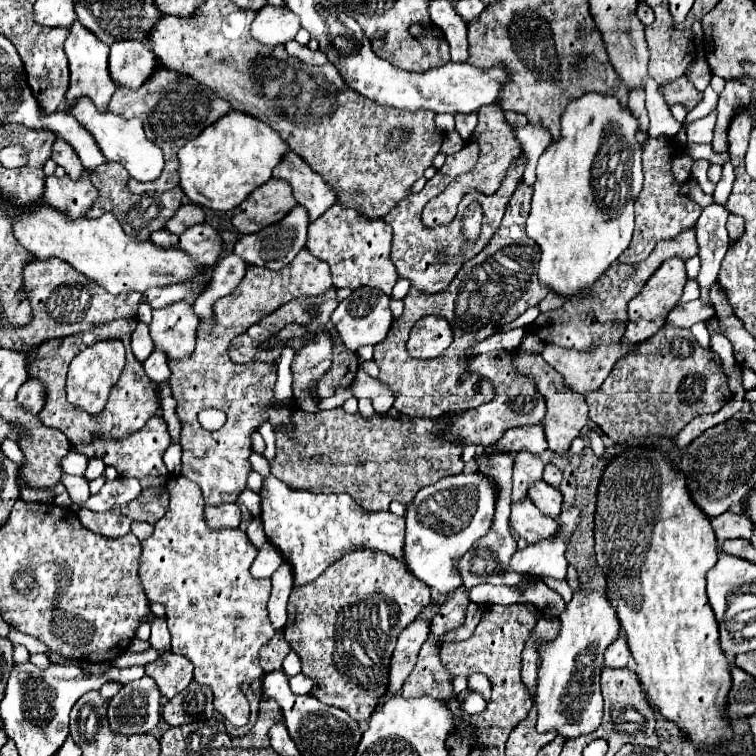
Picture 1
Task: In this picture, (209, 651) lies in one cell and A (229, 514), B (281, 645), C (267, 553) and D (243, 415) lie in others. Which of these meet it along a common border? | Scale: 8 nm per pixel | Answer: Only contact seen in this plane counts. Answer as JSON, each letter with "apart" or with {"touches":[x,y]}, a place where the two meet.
{"A":{"touches":[216,528]},"B":{"touches":[259,651]},"C":{"touches":[251,565]},"D":{"touches":[197,484]}}

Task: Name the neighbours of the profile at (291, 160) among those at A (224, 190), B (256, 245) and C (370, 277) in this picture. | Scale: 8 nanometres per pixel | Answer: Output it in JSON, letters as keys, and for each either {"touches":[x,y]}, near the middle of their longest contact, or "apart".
{"A":{"touches":[279,161]},"B":{"touches":[305,210]},"C":{"touches":[322,212]}}

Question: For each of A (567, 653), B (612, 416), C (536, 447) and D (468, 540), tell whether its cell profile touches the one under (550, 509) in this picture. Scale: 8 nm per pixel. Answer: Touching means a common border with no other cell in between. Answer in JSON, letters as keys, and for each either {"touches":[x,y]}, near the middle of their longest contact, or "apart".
{"A":"apart","B":"apart","C":"apart","D":"apart"}

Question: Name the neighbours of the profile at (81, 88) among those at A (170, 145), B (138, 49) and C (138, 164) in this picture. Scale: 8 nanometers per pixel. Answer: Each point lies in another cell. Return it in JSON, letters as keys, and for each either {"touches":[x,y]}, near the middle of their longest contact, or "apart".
{"A":{"touches":[110,98]},"B":{"touches":[108,68]},"C":{"touches":[91,100]}}

